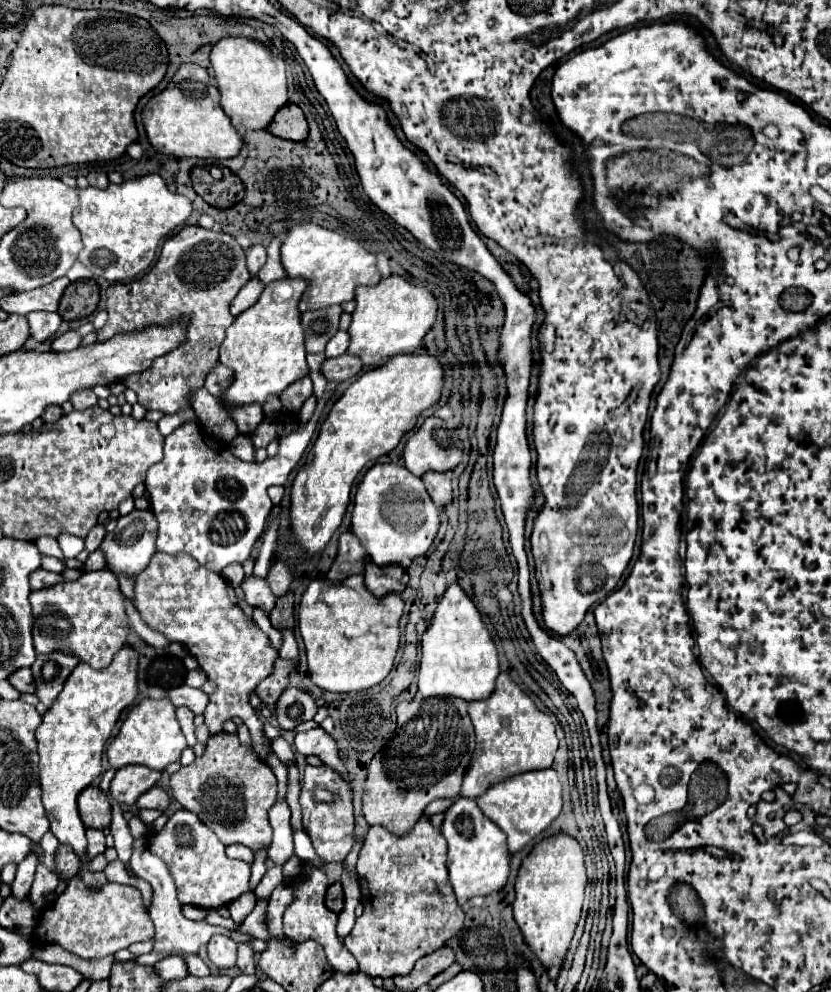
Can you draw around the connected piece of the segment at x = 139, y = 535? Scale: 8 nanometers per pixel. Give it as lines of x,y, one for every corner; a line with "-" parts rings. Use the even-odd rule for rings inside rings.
133,509
133,513
121,517
117,523
117,529
113,533
107,533
99,547
107,559
107,567
113,573
121,571
131,577
141,573
155,553
155,527
157,523
155,523
155,515
151,515
151,509
145,509
145,511

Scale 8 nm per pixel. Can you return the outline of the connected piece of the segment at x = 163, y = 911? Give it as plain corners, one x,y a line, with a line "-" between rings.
135,839
133,843
133,855
131,855
131,867
133,871
137,873
137,877
145,879
151,883
153,887
153,903
151,903
151,909
149,909
149,915
151,915
151,921
155,925
155,951
163,951
163,953
195,953
199,951
201,945
207,945
209,939
213,935
221,934
228,936
237,943
251,941
255,937
247,935
247,933
239,933
239,931
231,931
229,929
223,929
223,927
213,927
205,921
189,921
183,917
181,913
181,903
177,899
177,891
175,891
175,883
171,879
171,873
167,871
167,865
163,863
163,859
159,859
157,855
153,855
149,851
149,841
147,839

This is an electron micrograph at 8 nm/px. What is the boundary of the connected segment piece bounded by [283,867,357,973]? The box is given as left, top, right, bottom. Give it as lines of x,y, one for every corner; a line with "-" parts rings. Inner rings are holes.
313,867
311,873
305,873
301,869
301,873
289,883
293,885
293,903
287,907
285,915
283,915
283,933
289,937
289,939
295,939
295,941
303,941
303,939
313,939
317,941
325,951
327,951
327,959
329,963
333,965
335,971
341,971
341,973
351,973
351,971
357,971
357,961
355,957
349,953
349,949
339,941
337,933
335,933
335,925
337,925
337,915
333,911
329,911
325,907
325,891
329,887
329,881
327,881
327,875

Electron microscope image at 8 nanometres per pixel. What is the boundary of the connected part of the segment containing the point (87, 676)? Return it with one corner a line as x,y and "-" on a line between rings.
123,647
109,667
103,671
91,669
87,663
79,663
69,679
65,681
63,691
53,701
53,705
43,715
43,723
37,727
37,745
39,745
39,785
41,799
51,821
51,831
59,843
67,843
75,849
81,859
79,875
89,887
103,887
107,883
105,873
87,871
85,859
85,825
77,811
79,793
95,785
101,775
101,757
107,739
111,737
123,709
127,709
137,697
137,651

